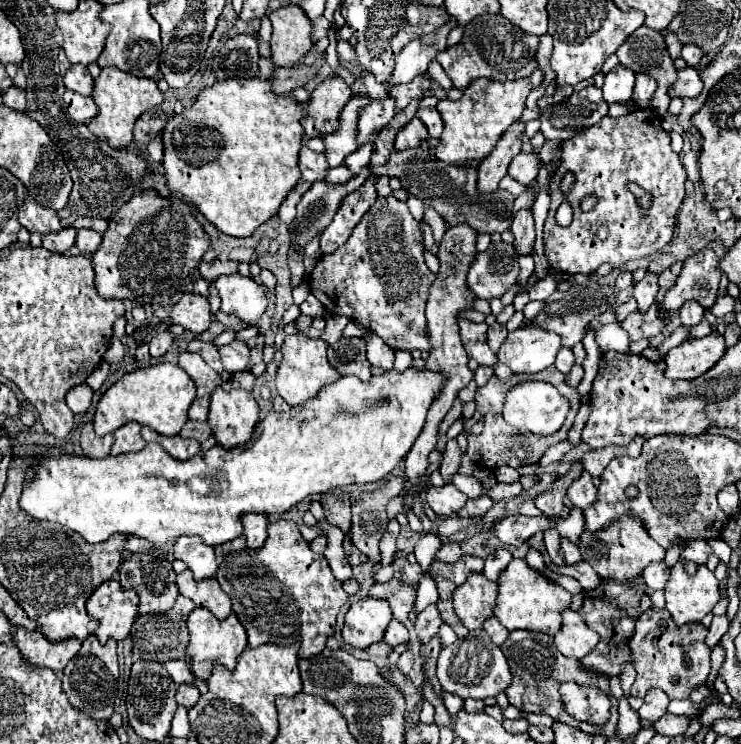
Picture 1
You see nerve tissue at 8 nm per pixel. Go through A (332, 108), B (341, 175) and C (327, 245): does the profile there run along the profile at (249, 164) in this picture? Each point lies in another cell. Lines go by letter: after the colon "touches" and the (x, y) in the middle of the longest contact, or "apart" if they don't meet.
A: touches (302, 118)
B: apart
C: apart

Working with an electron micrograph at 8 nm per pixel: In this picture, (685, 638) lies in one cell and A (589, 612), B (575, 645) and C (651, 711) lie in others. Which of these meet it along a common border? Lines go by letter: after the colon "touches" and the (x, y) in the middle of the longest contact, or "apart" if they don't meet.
A: touches (632, 639)
B: apart
C: touches (658, 688)

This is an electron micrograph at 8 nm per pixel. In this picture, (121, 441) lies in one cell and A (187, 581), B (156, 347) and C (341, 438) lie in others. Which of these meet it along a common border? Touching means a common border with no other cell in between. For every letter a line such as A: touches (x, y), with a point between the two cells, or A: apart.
A: apart
B: apart
C: touches (129, 452)

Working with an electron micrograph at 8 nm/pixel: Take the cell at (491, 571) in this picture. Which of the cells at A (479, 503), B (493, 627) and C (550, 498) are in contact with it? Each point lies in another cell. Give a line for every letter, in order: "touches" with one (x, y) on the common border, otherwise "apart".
A: apart
B: apart
C: apart

